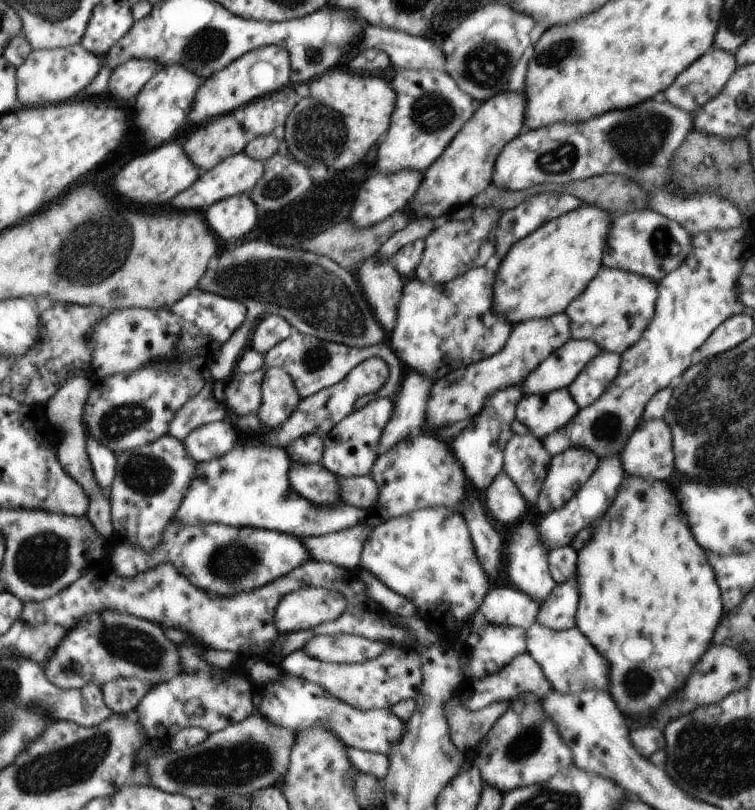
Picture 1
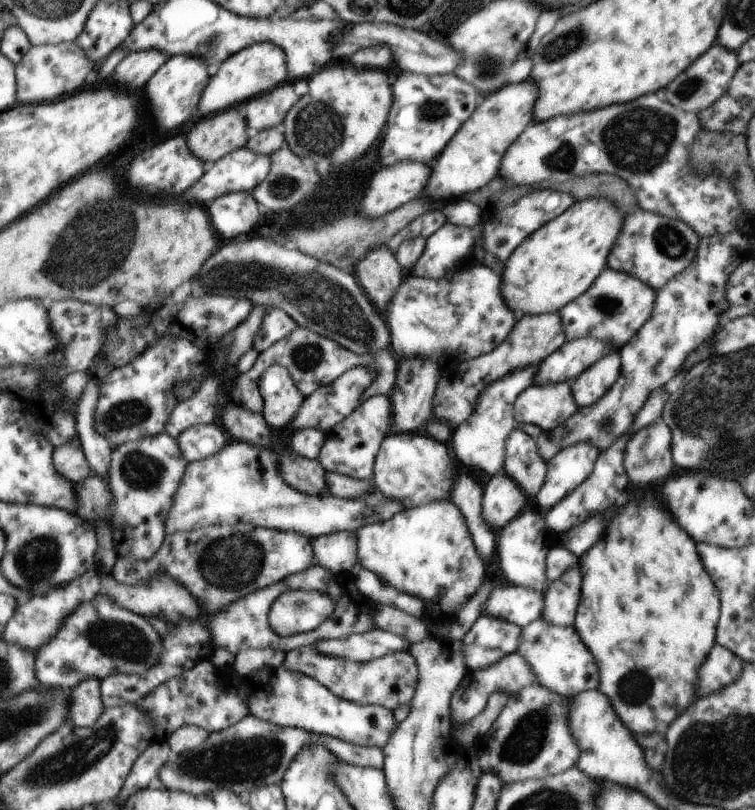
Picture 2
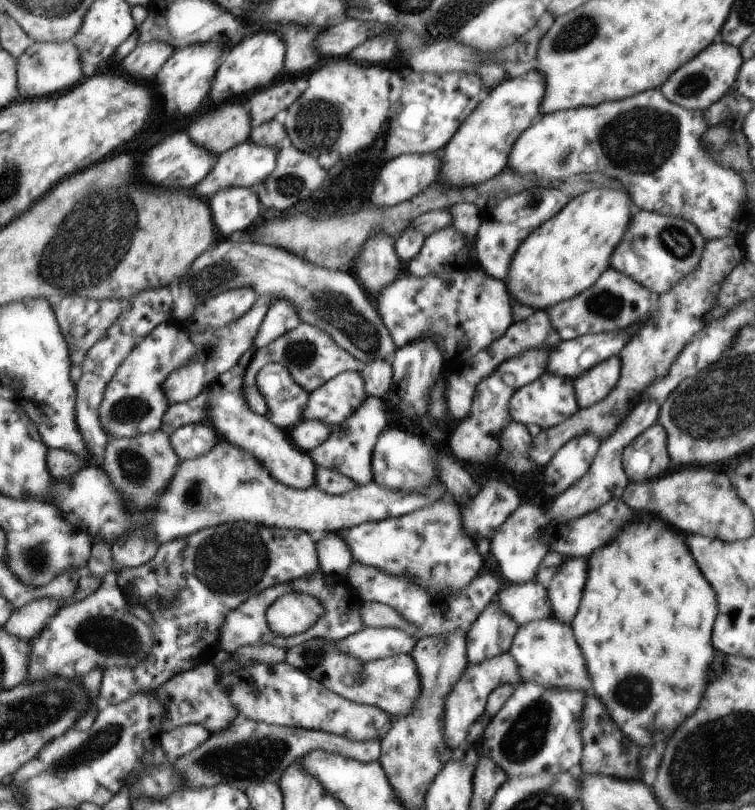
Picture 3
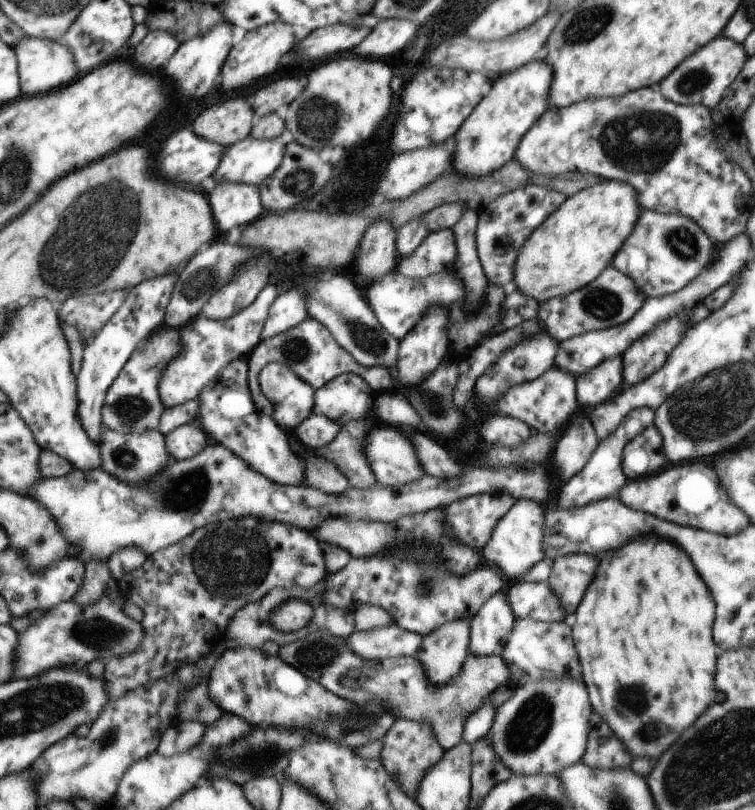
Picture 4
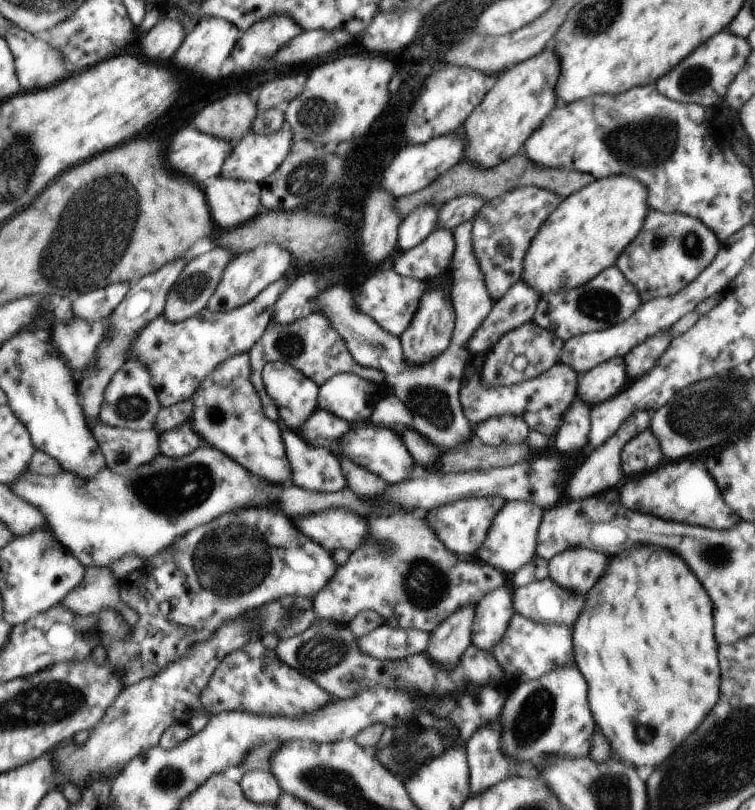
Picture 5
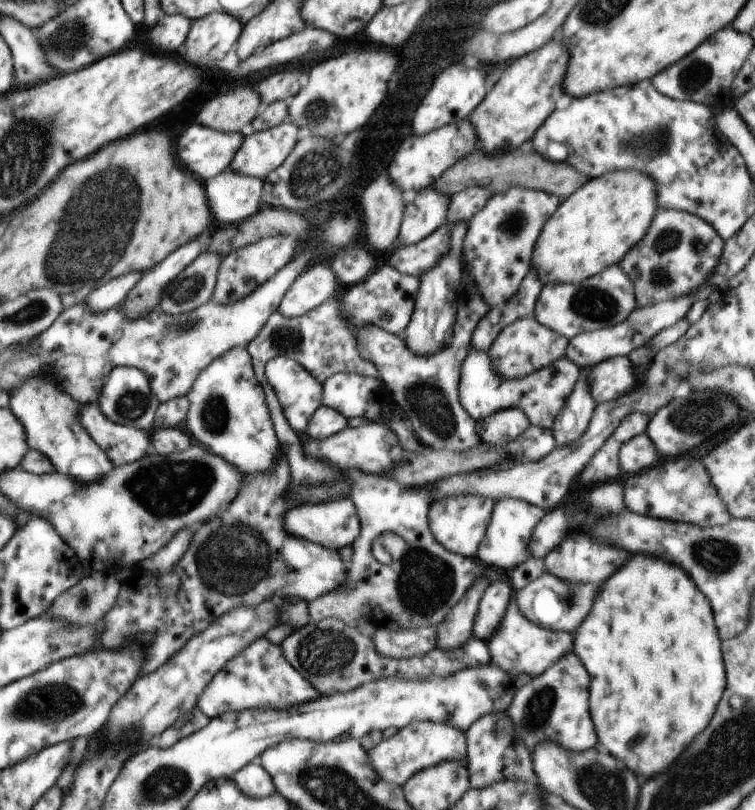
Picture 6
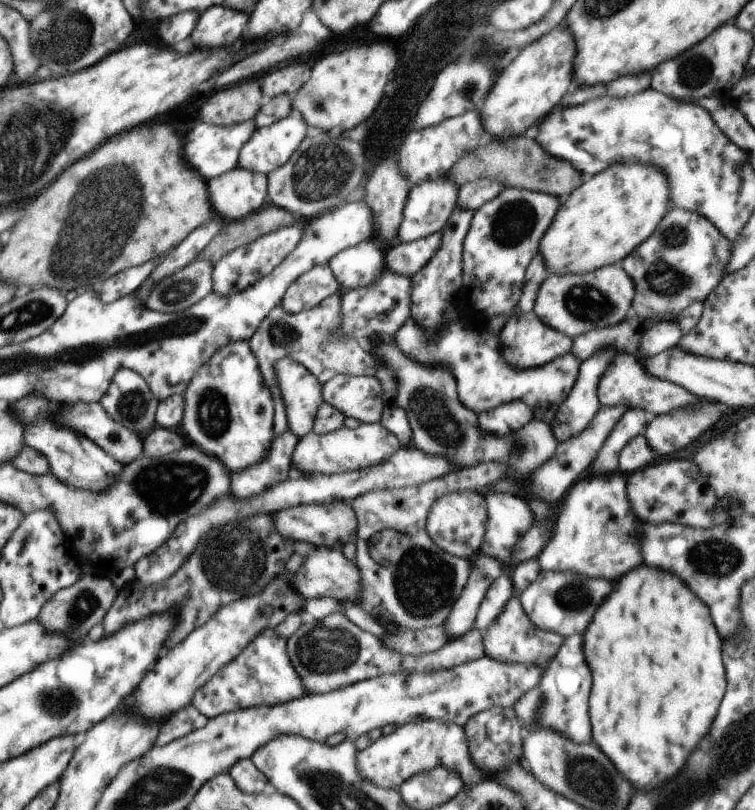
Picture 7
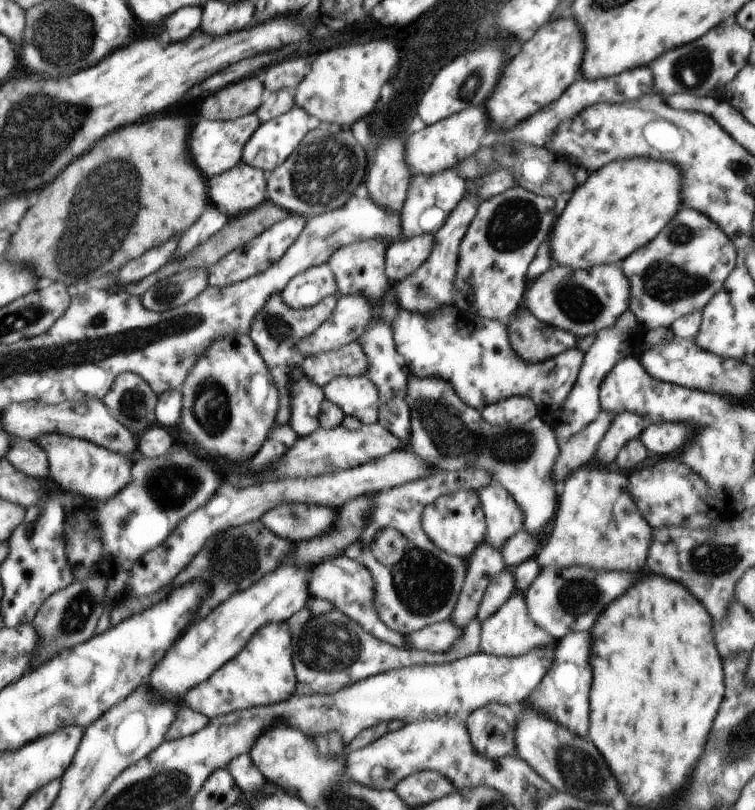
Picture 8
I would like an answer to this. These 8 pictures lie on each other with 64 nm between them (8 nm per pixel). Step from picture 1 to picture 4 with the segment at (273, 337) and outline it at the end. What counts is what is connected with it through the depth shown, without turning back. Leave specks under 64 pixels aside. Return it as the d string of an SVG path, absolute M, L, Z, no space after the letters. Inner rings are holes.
M294 286L278 296L272 303L269 317L266 319L265 326L262 327L261 340L286 332L288 329L298 326L298 323L306 318L307 307L303 287Z

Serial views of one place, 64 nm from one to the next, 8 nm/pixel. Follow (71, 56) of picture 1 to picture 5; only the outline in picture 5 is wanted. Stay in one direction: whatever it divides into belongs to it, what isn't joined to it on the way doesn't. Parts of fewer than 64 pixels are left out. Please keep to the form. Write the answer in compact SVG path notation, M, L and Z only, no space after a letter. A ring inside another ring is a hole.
M13 25L13 30L5 36L5 39L9 47L13 49L13 55L17 61L17 73L24 92L48 88L66 78L67 64L63 59L63 54L49 45L46 38L34 36Z

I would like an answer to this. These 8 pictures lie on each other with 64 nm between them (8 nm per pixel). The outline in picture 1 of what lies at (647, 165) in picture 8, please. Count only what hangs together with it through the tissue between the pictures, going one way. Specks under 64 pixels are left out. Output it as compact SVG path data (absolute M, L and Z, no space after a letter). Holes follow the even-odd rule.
M583 204L513 244L495 271L494 314L518 324L565 312L603 266L601 258L606 250L611 220L606 210Z

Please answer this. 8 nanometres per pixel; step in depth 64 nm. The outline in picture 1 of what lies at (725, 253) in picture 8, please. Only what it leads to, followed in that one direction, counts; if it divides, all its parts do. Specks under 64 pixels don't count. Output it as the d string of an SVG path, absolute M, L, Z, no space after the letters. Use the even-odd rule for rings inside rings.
M650 208L612 216L603 252L604 267L622 269L651 278L656 284L673 271L690 250L691 236L682 225Z

